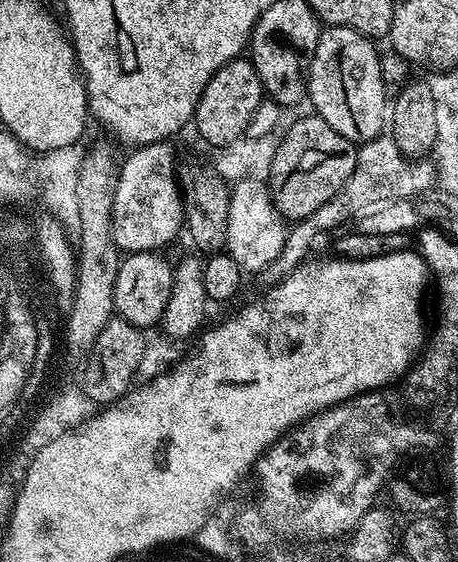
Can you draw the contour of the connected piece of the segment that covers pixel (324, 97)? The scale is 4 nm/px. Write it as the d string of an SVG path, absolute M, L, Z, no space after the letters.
M325 26L320 33L320 40L308 69L307 98L312 99L315 114L321 115L334 130L342 133L342 137L352 140L359 145L368 143L371 139L379 139L386 131L386 112L390 107L390 99L384 96L386 84L380 68L381 52L371 38L356 31L352 27Z

